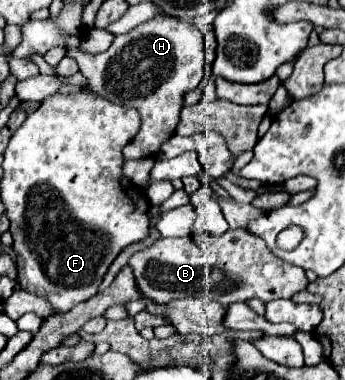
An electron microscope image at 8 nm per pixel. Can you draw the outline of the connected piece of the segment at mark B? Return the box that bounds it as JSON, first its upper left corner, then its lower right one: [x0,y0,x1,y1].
[128,228,308,306]

